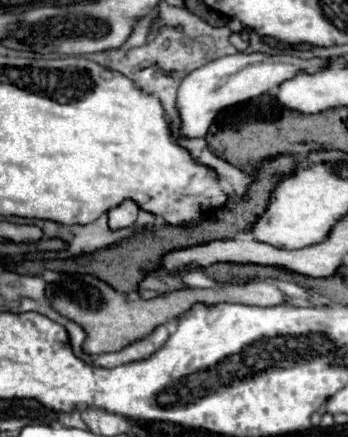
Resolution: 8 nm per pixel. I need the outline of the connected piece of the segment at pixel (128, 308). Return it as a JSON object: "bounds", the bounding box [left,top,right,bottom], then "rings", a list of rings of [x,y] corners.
{"bounds":[50,275,288,355],"rings":[[[66,275],[58,283],[50,283],[50,305],[64,317],[82,325],[88,333],[84,341],[84,351],[90,355],[100,355],[108,351],[120,351],[124,345],[138,341],[140,337],[148,337],[156,325],[166,325],[172,319],[182,317],[192,309],[194,303],[218,305],[218,303],[240,303],[240,305],[256,305],[256,307],[272,307],[286,305],[288,299],[270,281],[252,281],[246,285],[228,285],[224,289],[184,289],[174,291],[156,299],[132,299],[114,291],[108,283],[92,277],[92,275]]]}

